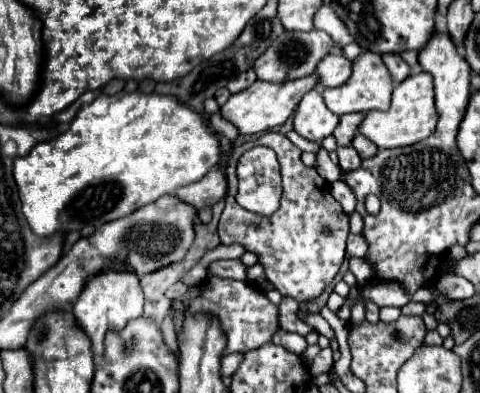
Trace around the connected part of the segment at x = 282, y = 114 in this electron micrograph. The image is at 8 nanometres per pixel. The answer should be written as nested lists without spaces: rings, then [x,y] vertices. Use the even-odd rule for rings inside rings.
[[[316,75],[306,77],[306,79],[298,79],[292,83],[264,83],[264,81],[256,81],[252,87],[230,95],[230,99],[220,107],[220,115],[230,121],[240,135],[254,135],[254,133],[262,133],[266,129],[278,127],[282,125],[292,111],[296,109],[296,105],[300,103],[300,99],[304,97],[304,93],[308,93],[310,89],[316,87]]]

